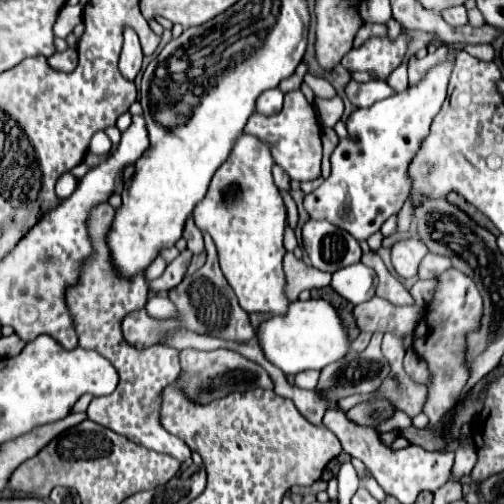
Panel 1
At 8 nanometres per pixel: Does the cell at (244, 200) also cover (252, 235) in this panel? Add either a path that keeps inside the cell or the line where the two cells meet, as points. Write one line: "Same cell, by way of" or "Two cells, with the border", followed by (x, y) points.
Same cell, by way of (250, 218)

